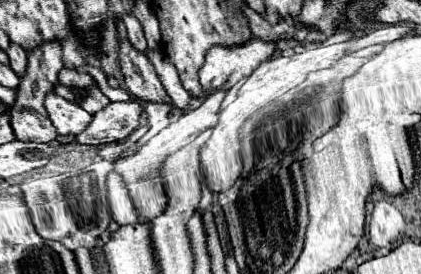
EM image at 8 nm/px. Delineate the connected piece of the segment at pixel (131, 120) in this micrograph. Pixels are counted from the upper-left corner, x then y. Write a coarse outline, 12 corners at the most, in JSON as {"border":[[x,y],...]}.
{"border":[[136,100],[110,102],[76,136],[80,144],[124,140],[138,128]]}

